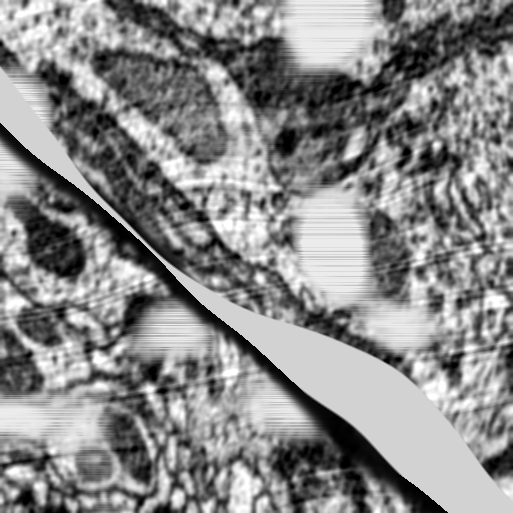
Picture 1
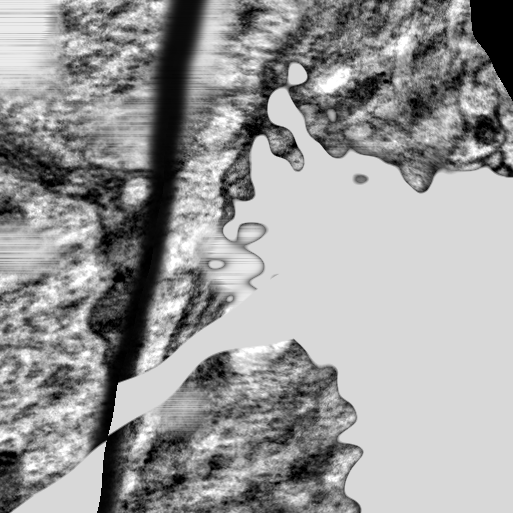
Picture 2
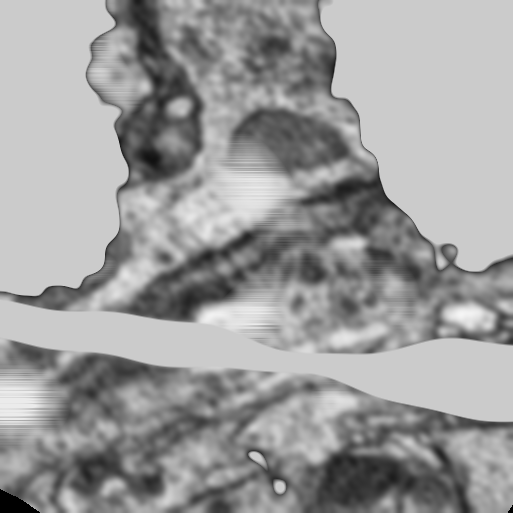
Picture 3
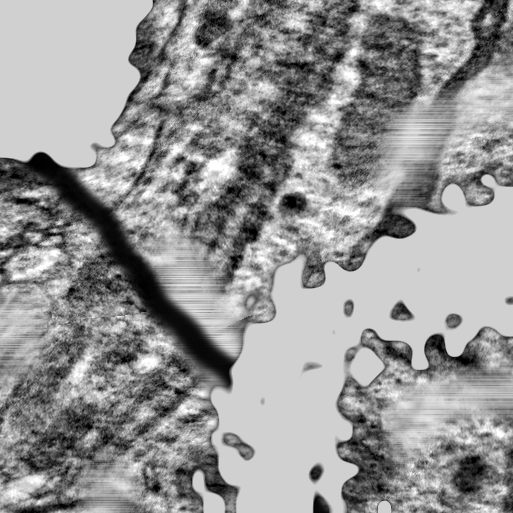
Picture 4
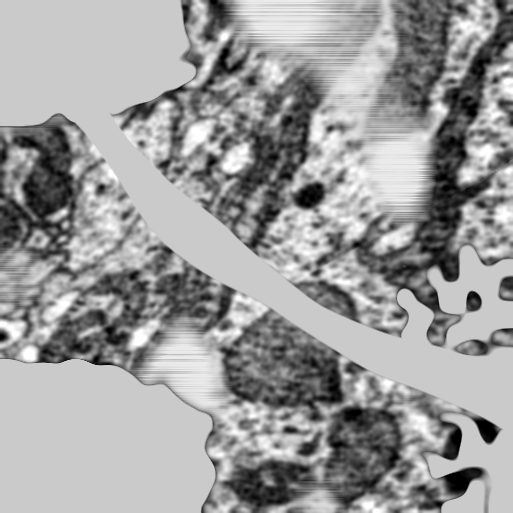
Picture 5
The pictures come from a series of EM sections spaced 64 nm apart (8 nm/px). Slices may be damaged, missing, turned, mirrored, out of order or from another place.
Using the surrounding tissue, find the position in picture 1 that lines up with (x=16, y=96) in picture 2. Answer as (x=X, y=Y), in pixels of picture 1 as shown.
(x=478, y=66)

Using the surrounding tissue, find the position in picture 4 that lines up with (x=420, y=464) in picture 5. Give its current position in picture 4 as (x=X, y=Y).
(x=420, y=484)

